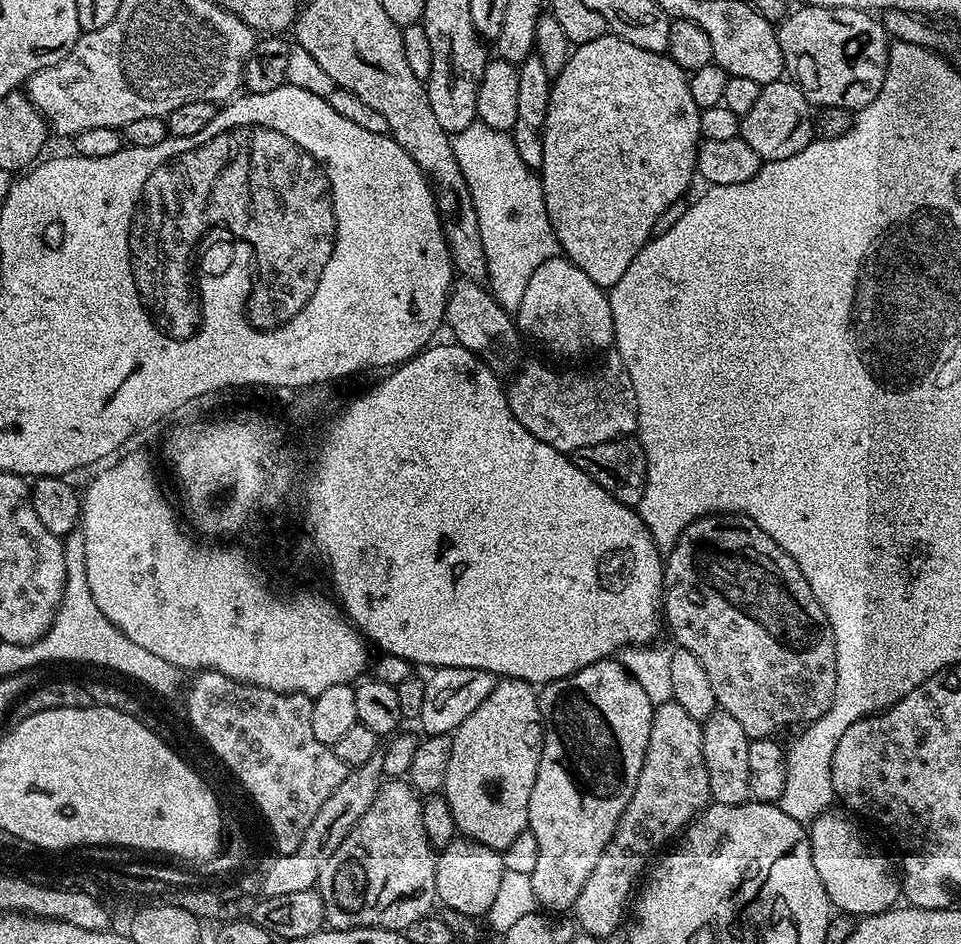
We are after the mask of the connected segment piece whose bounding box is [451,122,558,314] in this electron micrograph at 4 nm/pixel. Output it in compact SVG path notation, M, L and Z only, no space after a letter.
M477 122L466 126L466 130L455 133L451 142L452 153L464 175L466 192L472 195L472 208L476 211L474 219L480 231L480 245L484 251L487 287L505 312L515 314L520 309L522 294L526 294L526 286L534 270L538 270L542 262L546 262L558 252L556 235L546 214L544 188L540 184L540 177L519 157L515 142L508 132L499 132Z

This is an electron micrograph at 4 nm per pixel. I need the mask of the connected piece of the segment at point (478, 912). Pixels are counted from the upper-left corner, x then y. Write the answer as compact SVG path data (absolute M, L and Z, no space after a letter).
M467 838L451 840L439 849L436 857L435 899L460 916L487 917L498 895L498 886L502 886L505 871L504 857L497 849Z

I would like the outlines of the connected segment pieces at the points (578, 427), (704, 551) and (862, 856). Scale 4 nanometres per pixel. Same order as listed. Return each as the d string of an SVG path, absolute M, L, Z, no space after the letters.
M616 358L602 365L597 372L555 372L544 364L528 364L513 378L512 385L507 385L506 391L514 418L518 418L518 422L526 426L534 438L565 454L571 454L582 446L594 446L620 436L632 436L637 431L638 402L634 398L628 372Z
M743 514L699 516L690 526L686 526L686 530L682 530L682 534L676 539L676 545L673 546L671 552L667 553L664 578L666 581L666 620L667 623L668 620L672 623L672 632L677 640L675 643L679 647L690 650L690 654L694 654L694 658L702 662L702 670L706 670L706 678L710 678L710 687L714 689L717 705L742 726L747 736L768 738L776 734L779 728L788 728L791 724L807 725L813 720L822 718L822 714L830 710L838 678L834 630L822 606L818 606L810 586L806 586L806 578L802 578L802 572L798 570L794 558L790 558L790 554L786 554L786 550L782 550L782 546L778 546L778 542L774 542L774 538L770 538L770 534L766 534L766 530L759 528L749 516Z
M825 812L810 825L814 870L818 870L818 878L822 878L829 905L841 913L857 918L876 916L897 907L902 896L897 877L896 880L892 877L892 872L882 857L875 856L864 845L855 826L847 820L849 817L835 816L834 812Z

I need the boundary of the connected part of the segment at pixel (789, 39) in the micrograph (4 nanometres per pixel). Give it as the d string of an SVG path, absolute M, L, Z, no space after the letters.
M822 6L797 7L776 28L785 61L796 60L795 83L817 109L859 110L870 106L882 90L888 69L890 37L873 13Z

